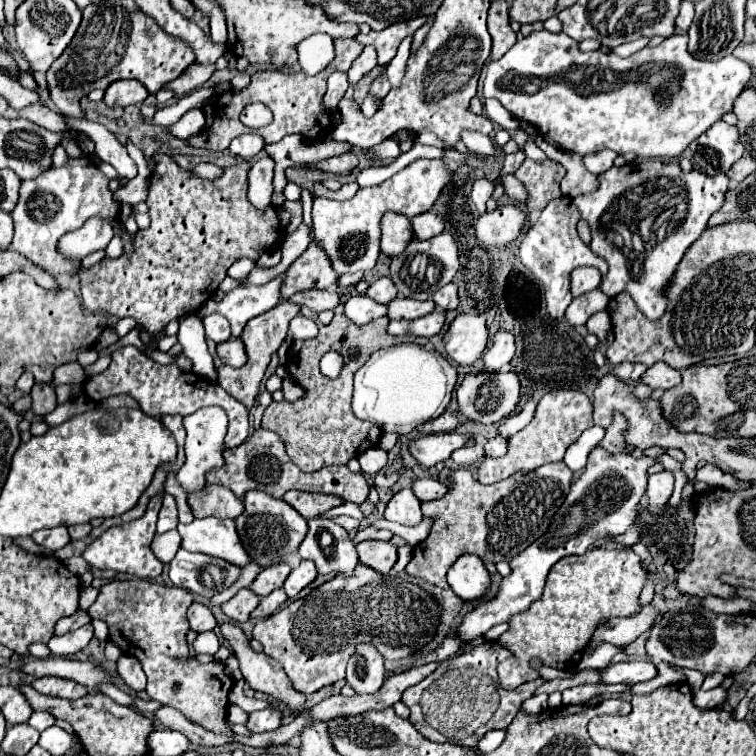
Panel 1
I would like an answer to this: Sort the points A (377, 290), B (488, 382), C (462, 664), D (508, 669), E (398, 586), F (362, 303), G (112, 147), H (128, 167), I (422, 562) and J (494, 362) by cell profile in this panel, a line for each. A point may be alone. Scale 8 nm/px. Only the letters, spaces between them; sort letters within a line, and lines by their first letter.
A
B
C
D
E
F
G H
I
J

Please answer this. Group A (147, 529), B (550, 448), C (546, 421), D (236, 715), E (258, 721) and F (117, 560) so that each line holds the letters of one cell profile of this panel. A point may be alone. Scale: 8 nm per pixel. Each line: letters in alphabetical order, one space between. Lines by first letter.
A F
B C
D
E

